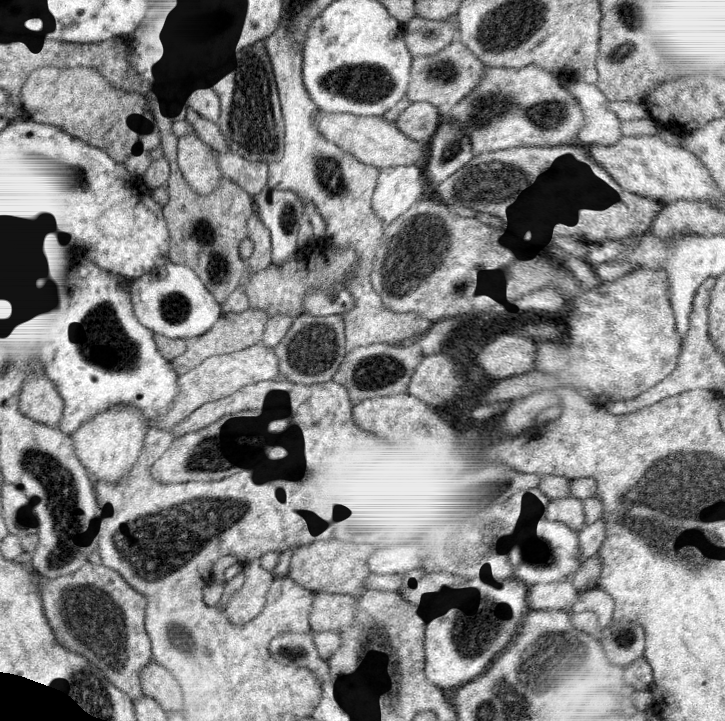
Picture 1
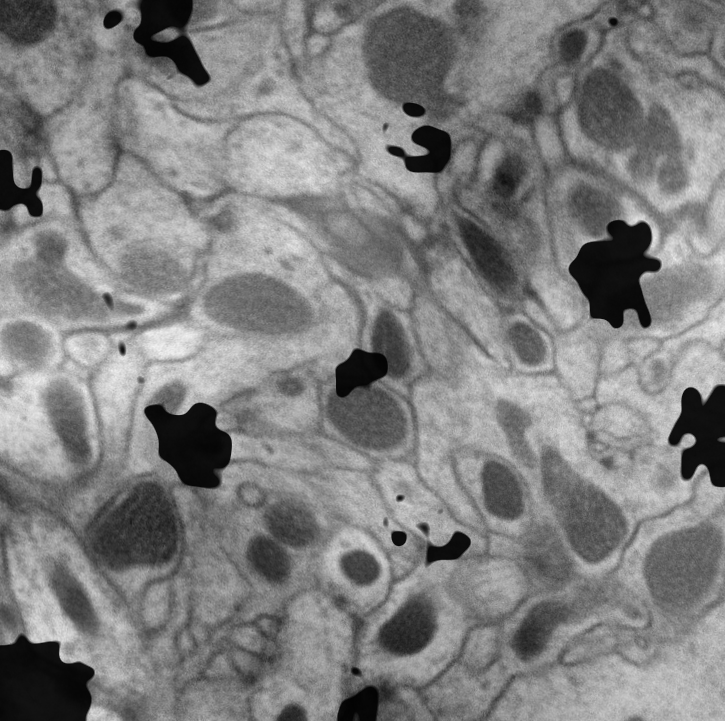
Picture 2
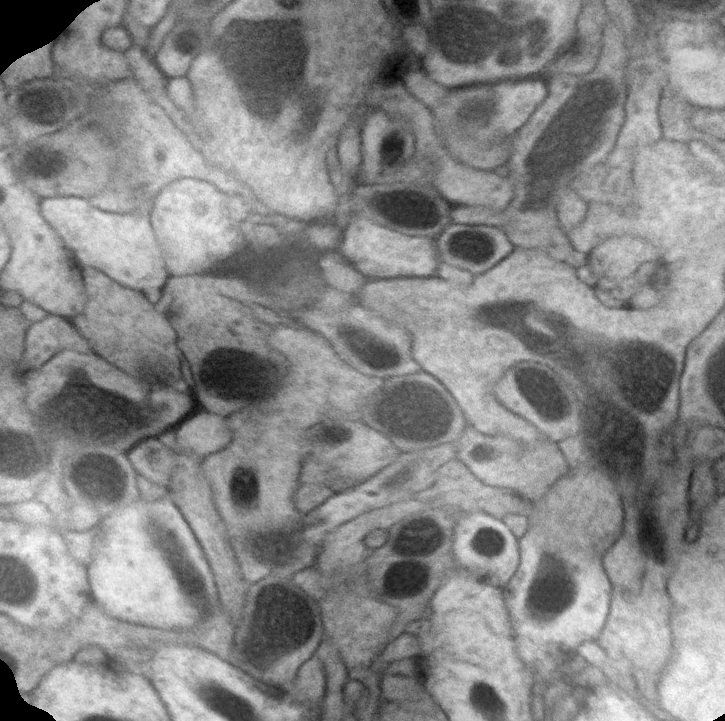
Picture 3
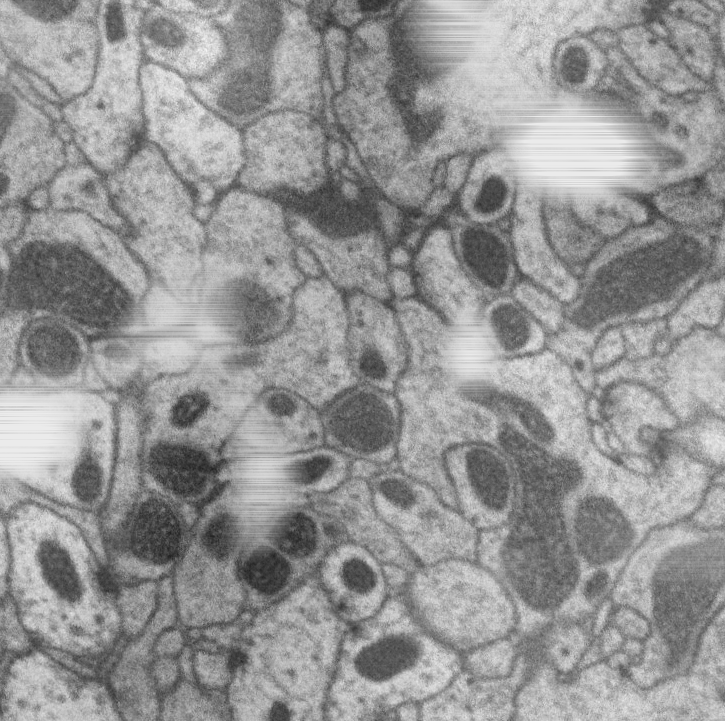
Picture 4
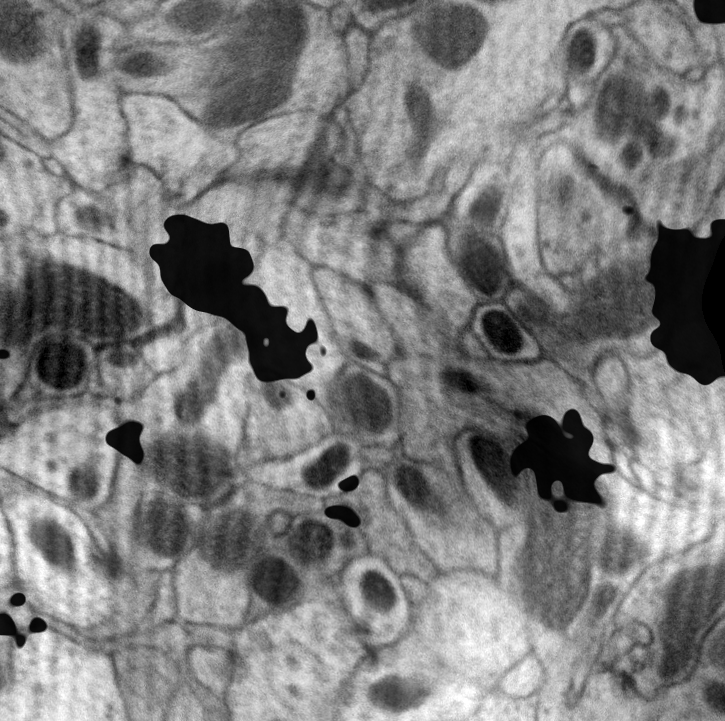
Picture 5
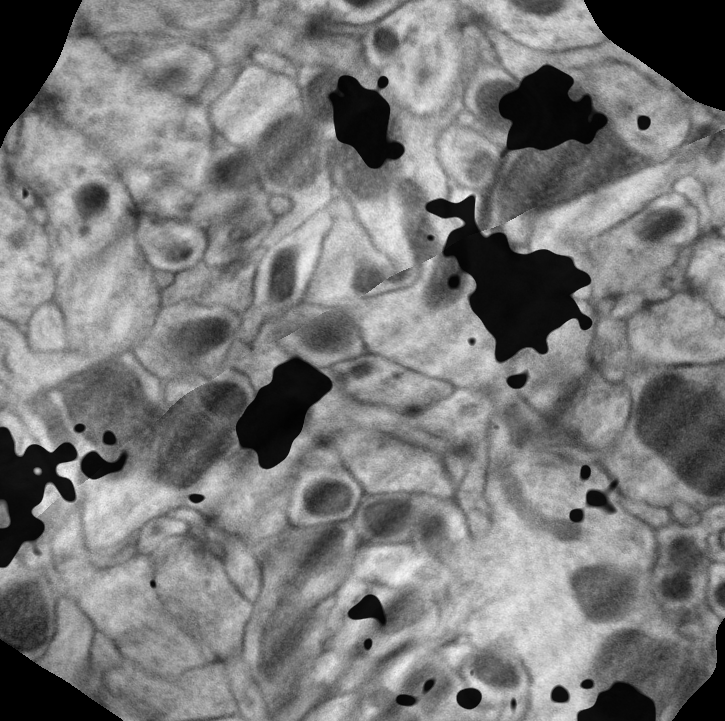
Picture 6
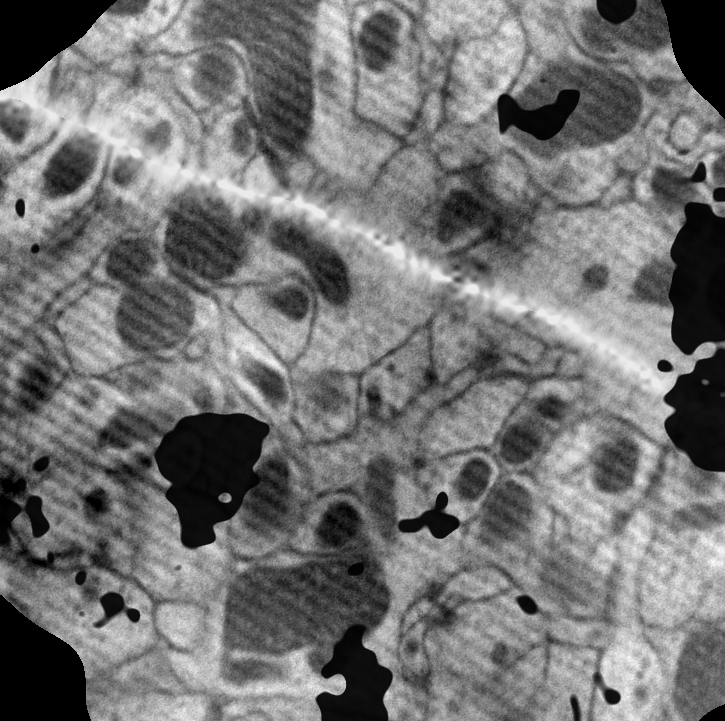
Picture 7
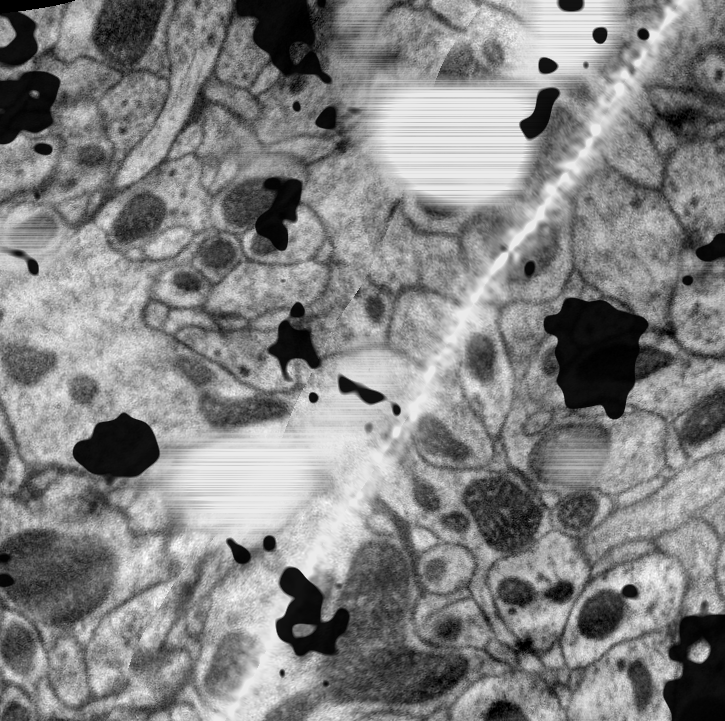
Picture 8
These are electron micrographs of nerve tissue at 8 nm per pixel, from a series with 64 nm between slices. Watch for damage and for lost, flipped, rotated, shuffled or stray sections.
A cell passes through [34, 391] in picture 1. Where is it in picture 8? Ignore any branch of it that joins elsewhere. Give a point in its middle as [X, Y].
[631, 150]

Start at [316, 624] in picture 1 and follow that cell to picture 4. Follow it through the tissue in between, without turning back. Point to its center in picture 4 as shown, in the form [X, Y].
[611, 348]

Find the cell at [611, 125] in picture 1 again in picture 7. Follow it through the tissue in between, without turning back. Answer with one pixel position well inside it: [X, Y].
[390, 90]

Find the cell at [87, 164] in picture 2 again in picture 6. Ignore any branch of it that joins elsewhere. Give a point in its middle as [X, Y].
[718, 272]

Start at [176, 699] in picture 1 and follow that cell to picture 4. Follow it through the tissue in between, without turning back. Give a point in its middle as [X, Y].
[719, 504]

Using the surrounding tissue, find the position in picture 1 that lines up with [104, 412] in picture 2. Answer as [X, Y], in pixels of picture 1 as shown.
[347, 119]

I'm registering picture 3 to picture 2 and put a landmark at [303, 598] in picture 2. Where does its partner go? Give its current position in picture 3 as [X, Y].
[446, 591]

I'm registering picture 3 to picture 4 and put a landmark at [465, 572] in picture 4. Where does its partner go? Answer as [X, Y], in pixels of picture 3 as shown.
[566, 488]

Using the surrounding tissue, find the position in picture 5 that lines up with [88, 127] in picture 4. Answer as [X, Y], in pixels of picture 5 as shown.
[78, 161]

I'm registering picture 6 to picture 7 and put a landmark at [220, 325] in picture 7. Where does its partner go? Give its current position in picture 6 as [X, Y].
[311, 216]

